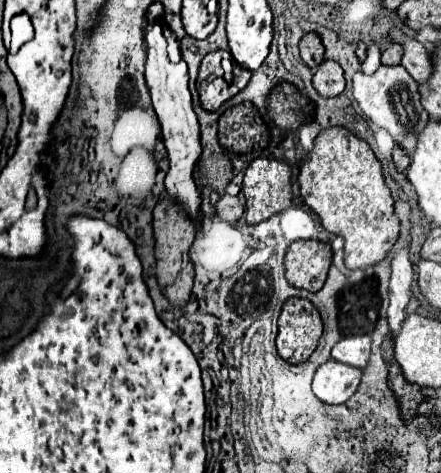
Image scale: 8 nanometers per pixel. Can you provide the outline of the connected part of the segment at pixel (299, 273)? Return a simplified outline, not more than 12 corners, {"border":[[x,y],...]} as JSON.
{"border":[[293,241],[285,275],[319,291],[333,261],[329,243]]}

